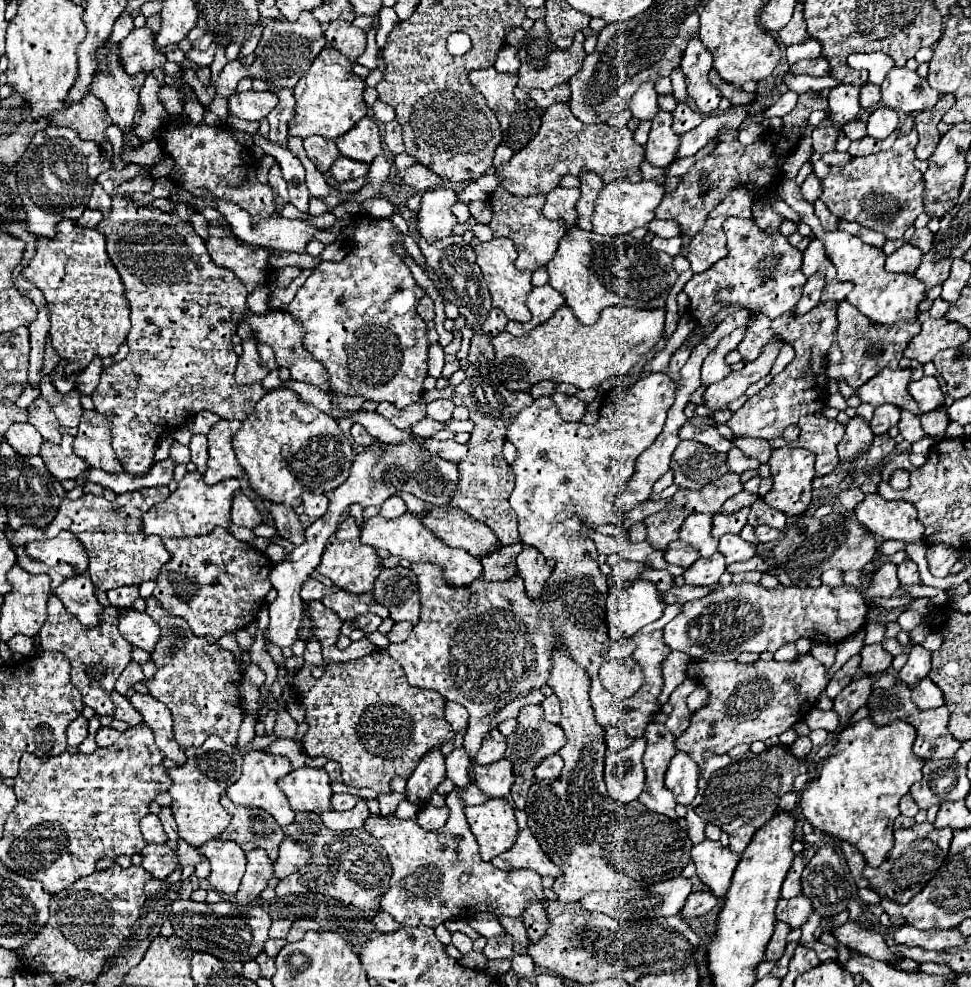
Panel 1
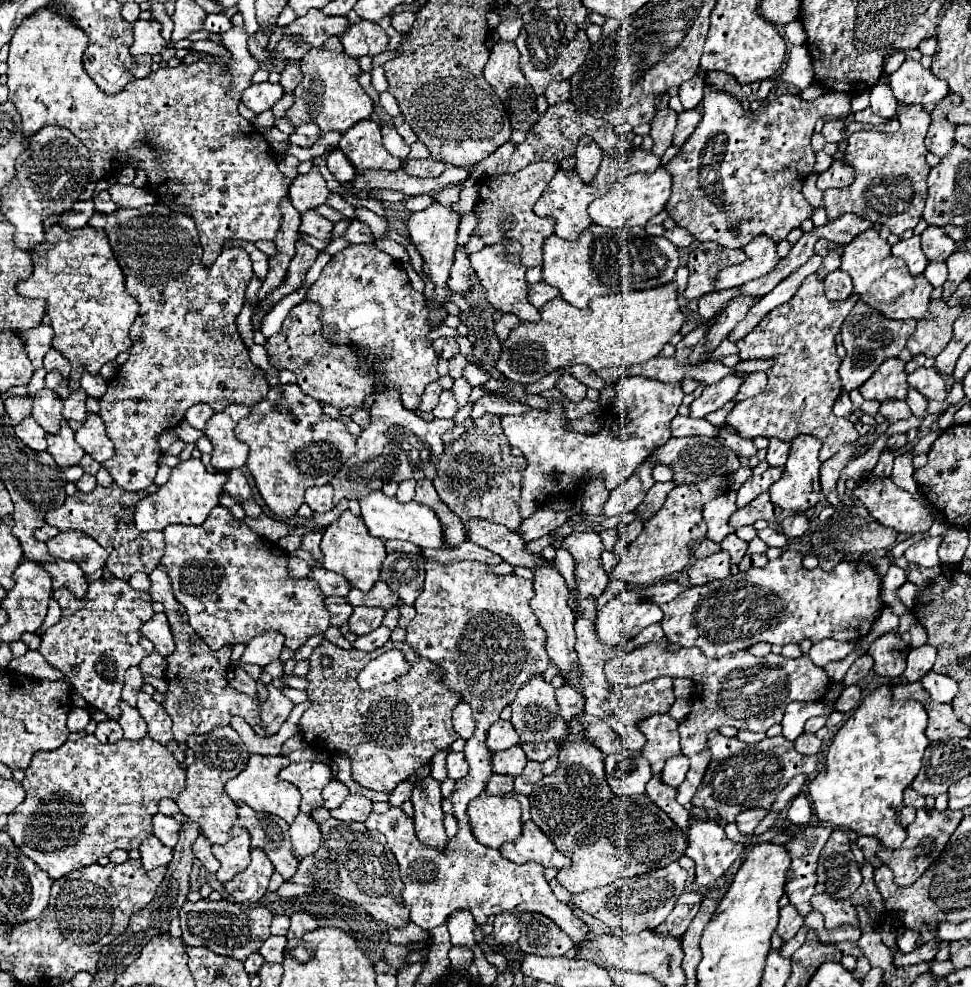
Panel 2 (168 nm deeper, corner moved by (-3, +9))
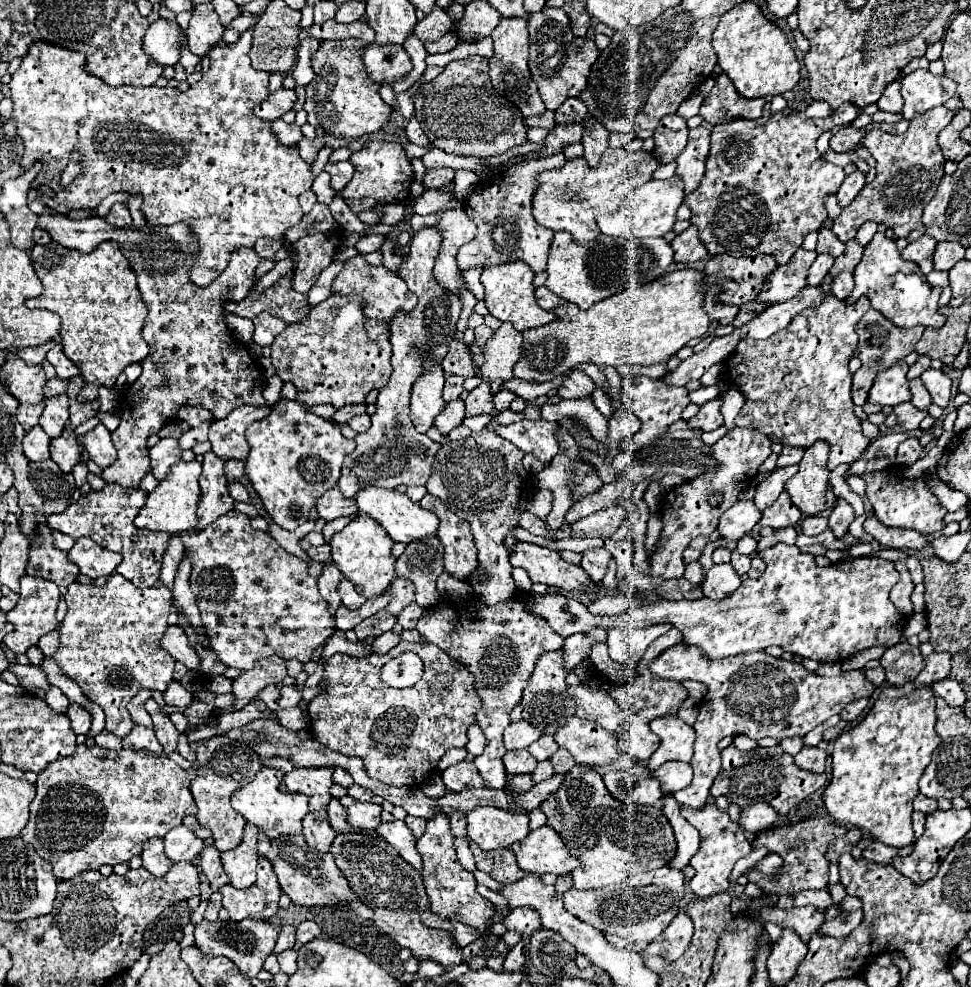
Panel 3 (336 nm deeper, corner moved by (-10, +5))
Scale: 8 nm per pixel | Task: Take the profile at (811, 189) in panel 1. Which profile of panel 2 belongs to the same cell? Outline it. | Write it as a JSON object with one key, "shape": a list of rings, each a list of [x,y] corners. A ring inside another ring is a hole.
{"shape":[[[834,158],[832,166],[828,170],[824,170],[822,174],[818,174],[818,188],[826,190],[826,188],[844,188],[852,184],[852,168],[844,166],[844,162],[840,158]]]}

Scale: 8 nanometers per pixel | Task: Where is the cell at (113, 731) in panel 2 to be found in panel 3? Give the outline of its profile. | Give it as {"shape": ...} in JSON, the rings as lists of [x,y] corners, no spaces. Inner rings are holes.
{"shape":[[[103,730],[101,734],[95,736],[95,744],[101,746],[101,748],[107,748],[107,750],[119,750],[121,748],[121,740],[115,738],[111,732]]]}

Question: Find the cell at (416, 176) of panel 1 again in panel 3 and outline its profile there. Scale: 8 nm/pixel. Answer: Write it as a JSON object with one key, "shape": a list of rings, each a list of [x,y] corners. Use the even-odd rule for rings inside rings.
{"shape":[[[431,168],[431,170],[427,170],[423,184],[425,184],[425,188],[441,190],[445,186],[451,186],[453,176],[455,176],[455,170],[451,170],[451,168]]]}

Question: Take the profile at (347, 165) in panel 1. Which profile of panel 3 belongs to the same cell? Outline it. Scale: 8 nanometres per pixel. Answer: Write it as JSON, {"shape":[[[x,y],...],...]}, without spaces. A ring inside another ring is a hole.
{"shape":[[[347,160],[347,162],[329,162],[325,166],[325,172],[331,176],[331,188],[341,192],[343,186],[353,178],[353,164]]]}

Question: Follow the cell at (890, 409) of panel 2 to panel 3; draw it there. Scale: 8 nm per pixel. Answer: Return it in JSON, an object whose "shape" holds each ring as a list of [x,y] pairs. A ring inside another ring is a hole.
{"shape":[[[911,402],[895,406],[893,412],[897,414],[897,424],[903,426],[905,430],[917,430],[919,422],[927,416],[927,410],[917,410]]]}

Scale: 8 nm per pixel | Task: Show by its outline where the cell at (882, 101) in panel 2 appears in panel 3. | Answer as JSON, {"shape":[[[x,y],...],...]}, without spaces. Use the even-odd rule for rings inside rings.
{"shape":[[[897,80],[891,82],[891,84],[885,88],[881,100],[877,102],[879,110],[885,110],[885,112],[901,112],[901,108],[903,108],[903,96],[901,96],[899,88],[901,88],[901,84],[899,84]]]}

